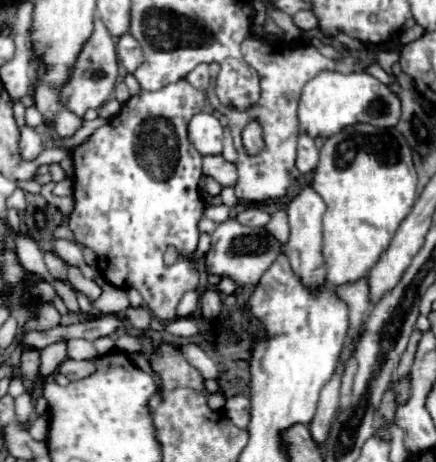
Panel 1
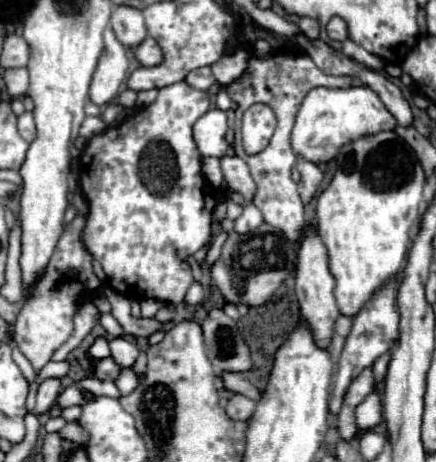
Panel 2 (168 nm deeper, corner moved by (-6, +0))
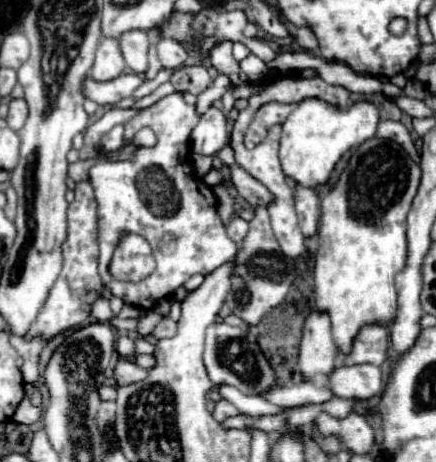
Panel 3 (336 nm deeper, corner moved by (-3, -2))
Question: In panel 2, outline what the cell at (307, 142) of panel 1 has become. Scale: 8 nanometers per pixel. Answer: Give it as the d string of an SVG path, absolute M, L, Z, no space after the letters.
M302 157L298 159L298 163L296 163L296 165L298 165L298 171L300 171L298 193L300 193L302 203L304 203L304 205L308 205L308 203L314 199L314 195L316 195L316 191L318 191L320 183L322 183L322 171L318 169L318 165L316 165L316 163L304 161Z

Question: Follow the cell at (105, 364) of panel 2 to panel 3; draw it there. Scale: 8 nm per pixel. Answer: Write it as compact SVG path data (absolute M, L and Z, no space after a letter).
M121 359L121 361L117 361L117 365L115 365L113 379L115 379L119 385L131 385L131 383L137 383L139 379L145 379L145 377L147 377L147 369L137 367L133 361Z

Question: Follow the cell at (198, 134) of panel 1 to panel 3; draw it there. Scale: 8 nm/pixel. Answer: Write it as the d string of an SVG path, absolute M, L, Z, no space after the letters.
M209 107L191 133L191 151L199 155L215 155L227 143L225 121L227 119L219 107Z

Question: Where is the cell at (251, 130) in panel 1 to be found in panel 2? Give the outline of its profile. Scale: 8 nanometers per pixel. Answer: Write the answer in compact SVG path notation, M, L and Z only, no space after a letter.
M252 105L242 119L242 139L248 155L260 153L276 129L274 111L268 105Z

